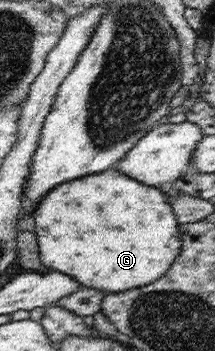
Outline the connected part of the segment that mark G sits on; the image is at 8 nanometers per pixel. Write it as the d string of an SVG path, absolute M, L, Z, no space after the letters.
M114 169L100 175L88 175L88 179L60 183L60 187L42 199L34 219L42 263L74 277L80 285L108 293L142 287L160 279L181 252L179 223L167 195L160 187L148 187Z

